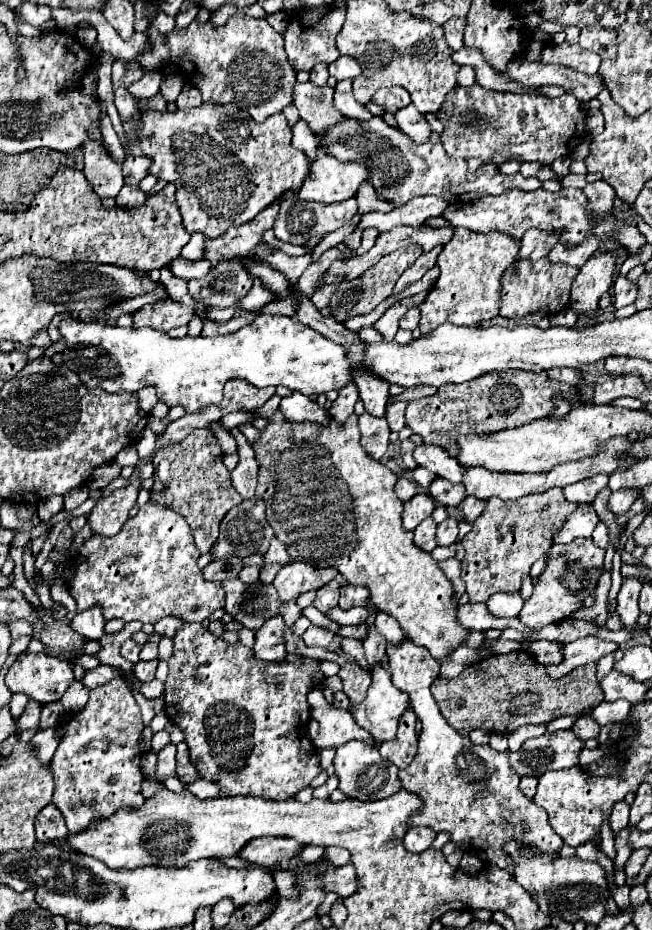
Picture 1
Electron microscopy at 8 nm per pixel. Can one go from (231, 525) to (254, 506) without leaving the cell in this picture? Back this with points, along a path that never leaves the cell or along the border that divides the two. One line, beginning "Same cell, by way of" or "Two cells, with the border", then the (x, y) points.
Same cell, by way of (244, 518)

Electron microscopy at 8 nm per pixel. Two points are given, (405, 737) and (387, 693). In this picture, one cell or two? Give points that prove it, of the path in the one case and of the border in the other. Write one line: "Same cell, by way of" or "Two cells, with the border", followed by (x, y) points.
Two cells, with the border (378, 744), (390, 741), (392, 738), (395, 738), (396, 730), (399, 724), (399, 719), (403, 716), (403, 713), (410, 706)

